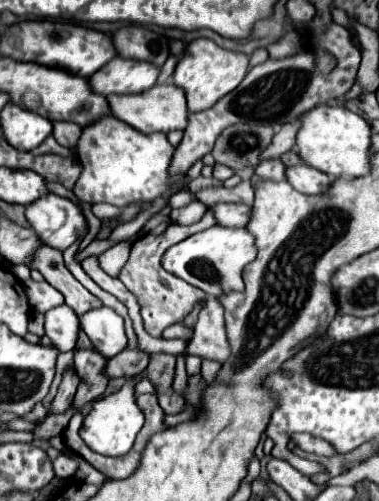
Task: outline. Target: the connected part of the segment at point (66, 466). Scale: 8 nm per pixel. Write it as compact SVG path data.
M59 455L55 461L53 461L53 471L57 477L63 477L63 479L71 479L73 473L77 469L77 463L65 455Z

